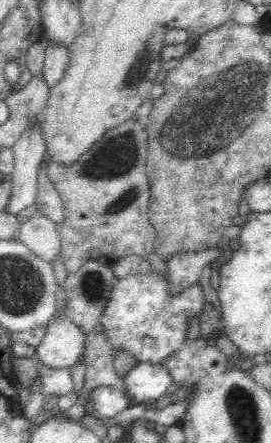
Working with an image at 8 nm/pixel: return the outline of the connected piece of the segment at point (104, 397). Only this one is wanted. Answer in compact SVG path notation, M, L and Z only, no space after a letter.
M101 385L86 394L93 404L94 415L102 419L111 419L131 406L130 399L115 385Z

